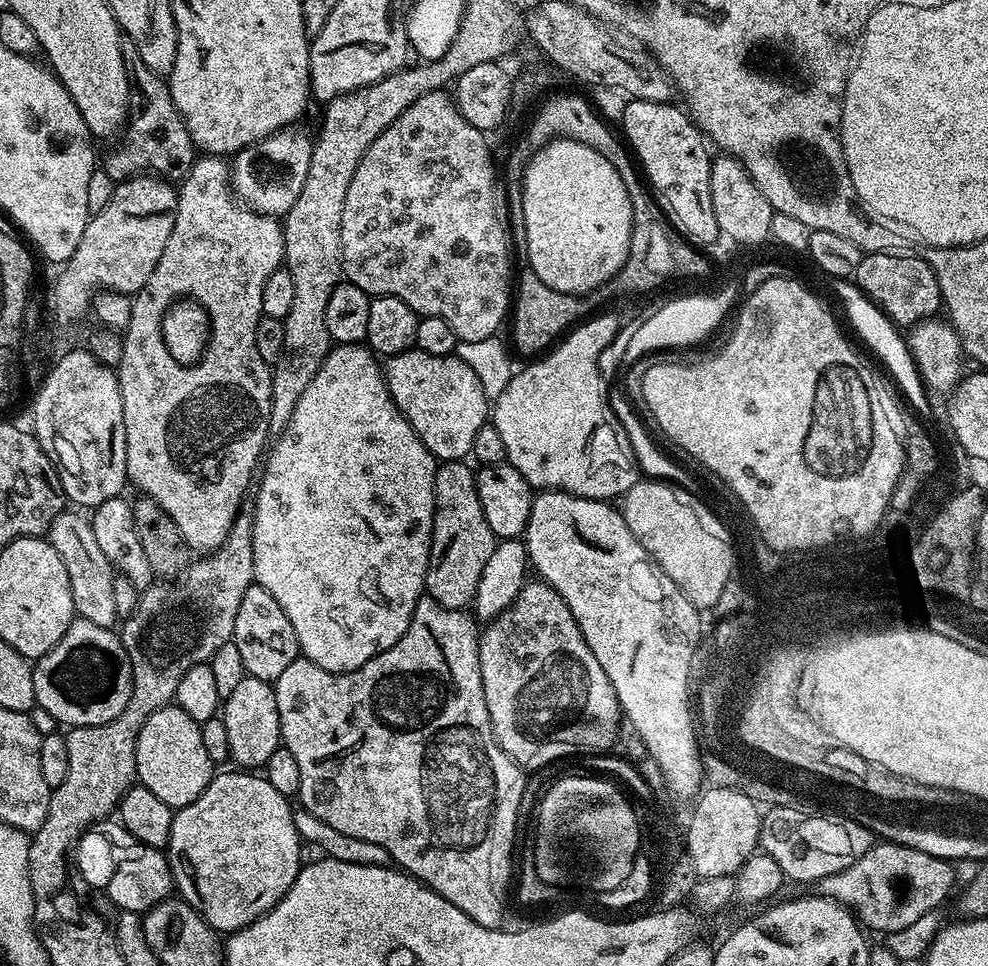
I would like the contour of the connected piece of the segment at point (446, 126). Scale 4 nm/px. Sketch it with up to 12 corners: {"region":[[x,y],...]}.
{"region":[[422,94],[366,150],[342,276],[493,339],[514,292],[485,133]]}

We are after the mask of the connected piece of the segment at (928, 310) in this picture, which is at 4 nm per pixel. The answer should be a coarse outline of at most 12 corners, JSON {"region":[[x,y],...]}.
{"region":[[861,255],[854,283],[897,326],[941,311],[923,255]]}

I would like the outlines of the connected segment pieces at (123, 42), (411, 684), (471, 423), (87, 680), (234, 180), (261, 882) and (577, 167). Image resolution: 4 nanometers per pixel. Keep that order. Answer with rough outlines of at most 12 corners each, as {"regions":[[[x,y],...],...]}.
{"regions":[[[121,35],[128,118],[102,171],[183,181],[198,159],[165,77]],[[426,594],[278,674],[298,800],[500,928],[526,772]],[[455,354],[387,357],[388,393],[437,461],[464,460],[490,397]],[[73,619],[35,661],[38,707],[69,729],[132,697],[119,635]],[[274,132],[230,164],[236,199],[287,216],[310,174],[311,135]],[[213,775],[173,815],[172,882],[220,934],[294,886],[289,797]],[[553,138],[518,197],[527,267],[556,291],[613,280],[630,194],[590,146]]]}

